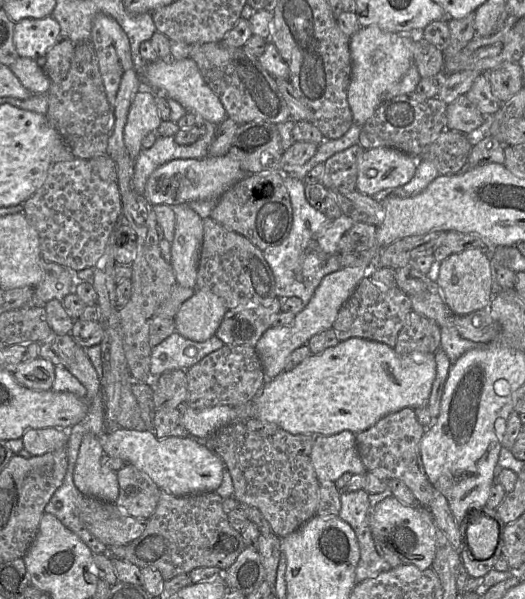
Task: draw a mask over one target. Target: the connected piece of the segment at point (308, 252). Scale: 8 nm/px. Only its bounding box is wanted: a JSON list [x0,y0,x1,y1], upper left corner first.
[262,174,356,305]

